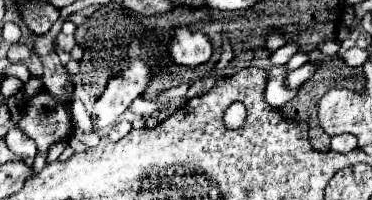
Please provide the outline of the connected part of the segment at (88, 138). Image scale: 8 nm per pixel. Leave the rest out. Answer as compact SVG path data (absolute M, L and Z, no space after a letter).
M73 127L73 133L71 133L71 137L73 139L77 139L77 141L81 141L83 145L87 145L87 147L95 147L97 143L99 143L99 135L97 133L83 133L83 131L79 131L77 127Z

